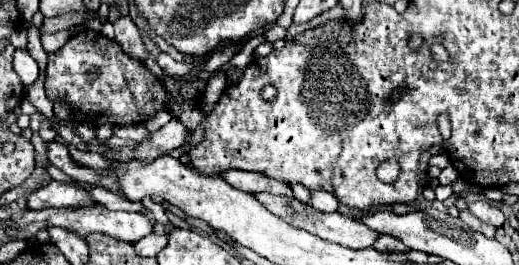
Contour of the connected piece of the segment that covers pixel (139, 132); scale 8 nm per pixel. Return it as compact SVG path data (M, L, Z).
M143 124L137 126L115 126L113 134L123 138L123 140L133 140L133 142L147 142L149 130Z

